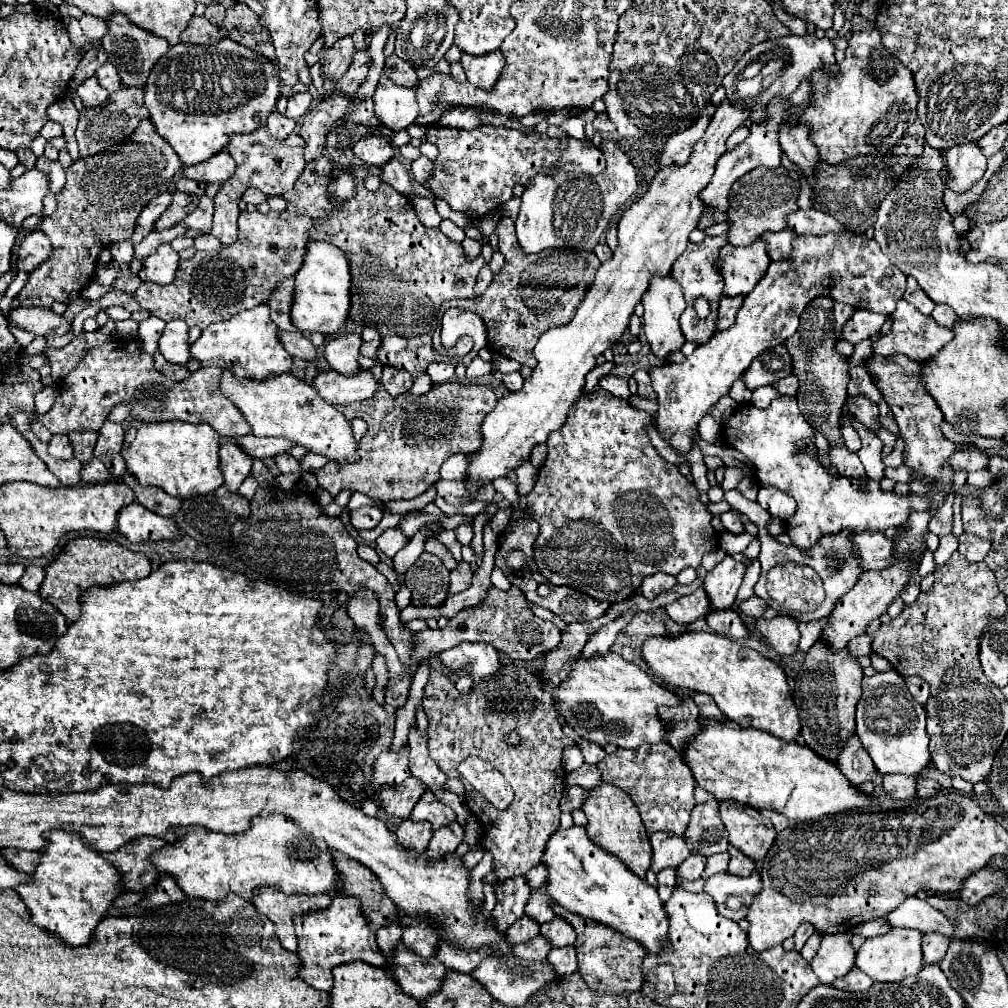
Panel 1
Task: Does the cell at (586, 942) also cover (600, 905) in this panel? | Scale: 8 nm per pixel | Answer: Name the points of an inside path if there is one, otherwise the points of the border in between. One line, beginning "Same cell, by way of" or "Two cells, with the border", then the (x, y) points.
Two cells, with the border (569, 911), (581, 915), (585, 919), (592, 919), (597, 923), (602, 923), (604, 926), (611, 927), (612, 930), (619, 934)

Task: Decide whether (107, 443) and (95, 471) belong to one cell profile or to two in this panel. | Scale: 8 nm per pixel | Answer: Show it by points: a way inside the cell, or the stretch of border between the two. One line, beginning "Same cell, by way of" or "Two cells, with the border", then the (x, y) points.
Two cells, with the border (94, 458), (103, 461), (103, 463), (105, 463), (105, 465), (108, 468), (110, 468), (110, 470), (114, 473), (114, 476), (118, 478)

